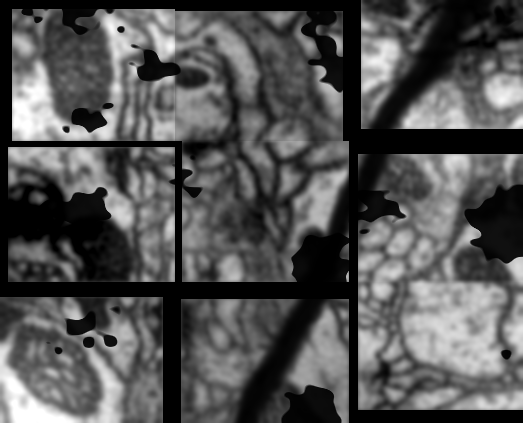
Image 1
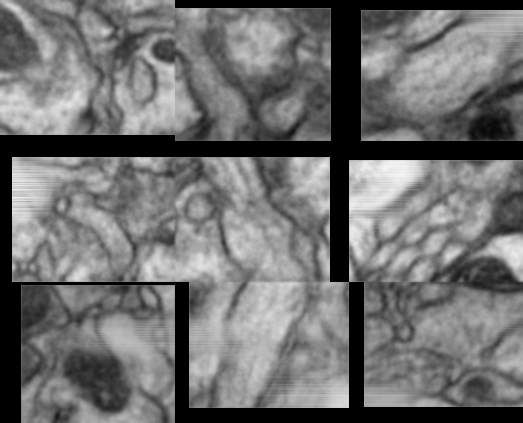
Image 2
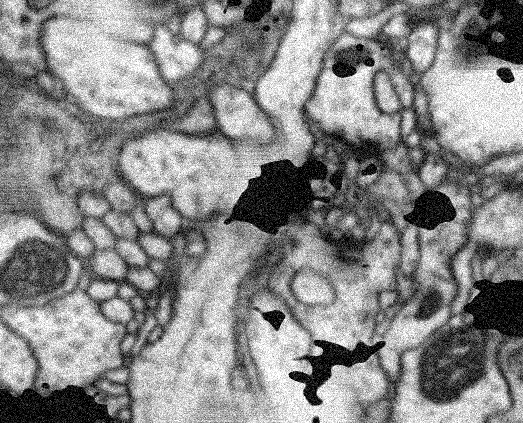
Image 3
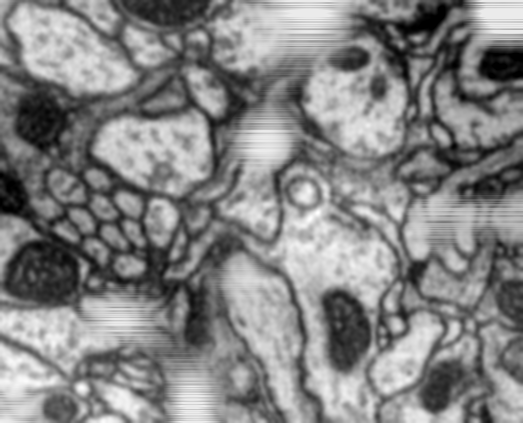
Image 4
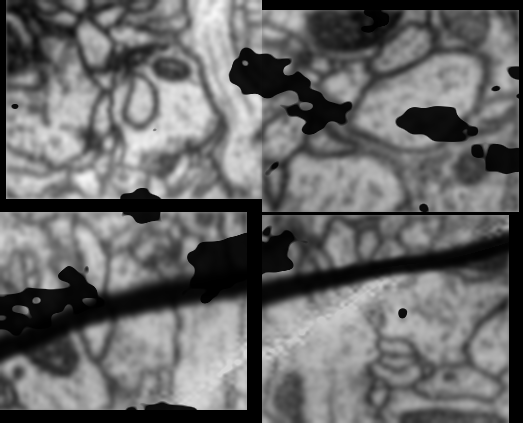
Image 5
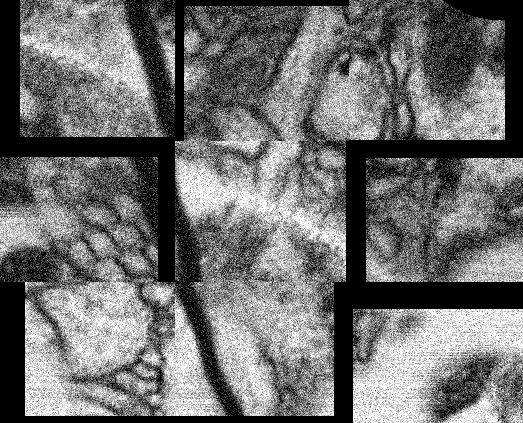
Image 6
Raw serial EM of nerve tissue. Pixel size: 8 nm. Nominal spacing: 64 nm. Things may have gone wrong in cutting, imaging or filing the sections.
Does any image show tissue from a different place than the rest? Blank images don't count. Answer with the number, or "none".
none

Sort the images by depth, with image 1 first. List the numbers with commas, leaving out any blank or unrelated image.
1, 6, 3, 5, 2, 4

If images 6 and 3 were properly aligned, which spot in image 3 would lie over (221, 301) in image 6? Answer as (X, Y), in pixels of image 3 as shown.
(266, 305)

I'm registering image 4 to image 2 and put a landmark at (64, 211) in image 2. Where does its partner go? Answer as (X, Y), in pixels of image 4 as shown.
(469, 195)

